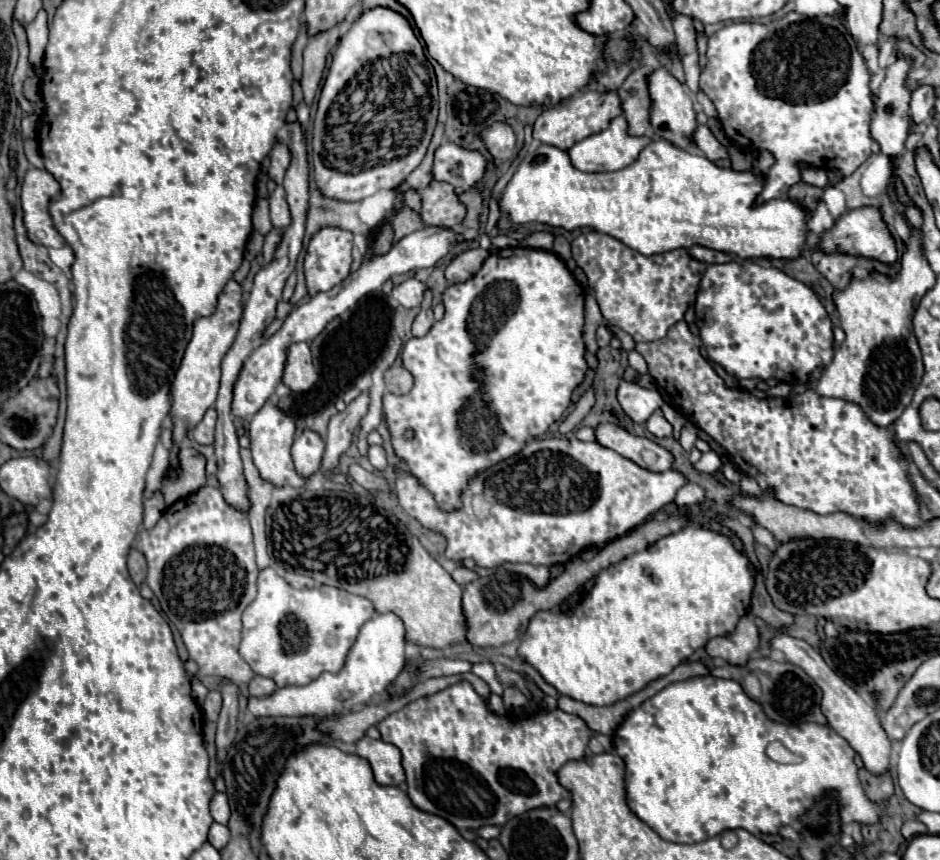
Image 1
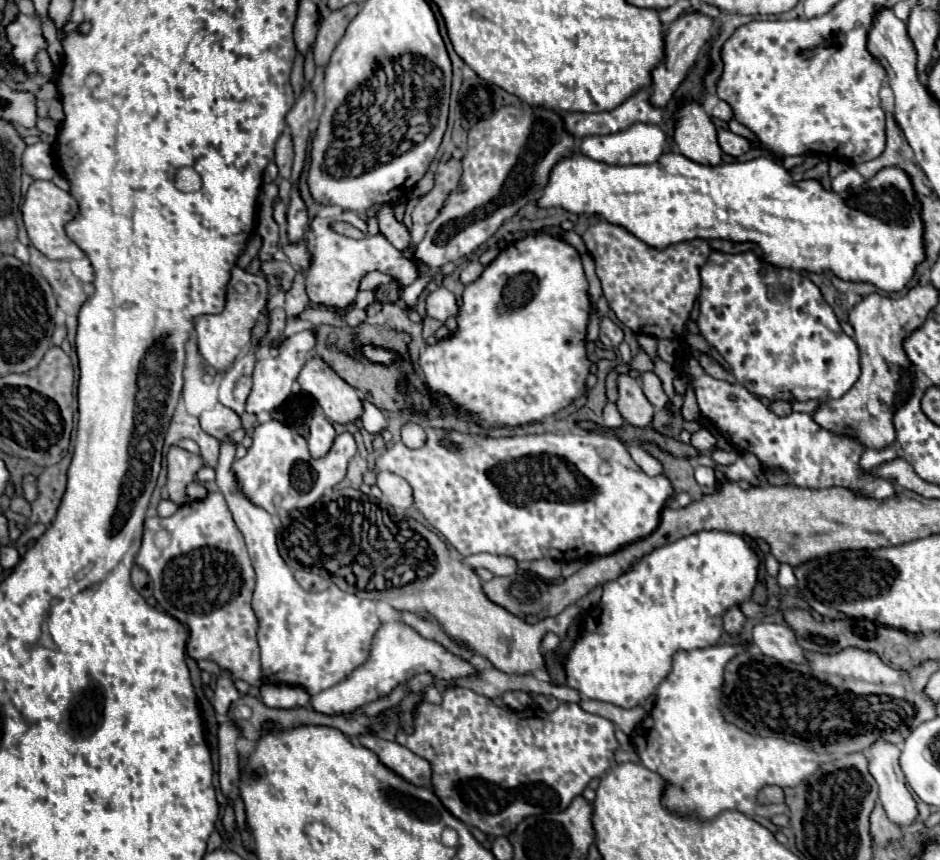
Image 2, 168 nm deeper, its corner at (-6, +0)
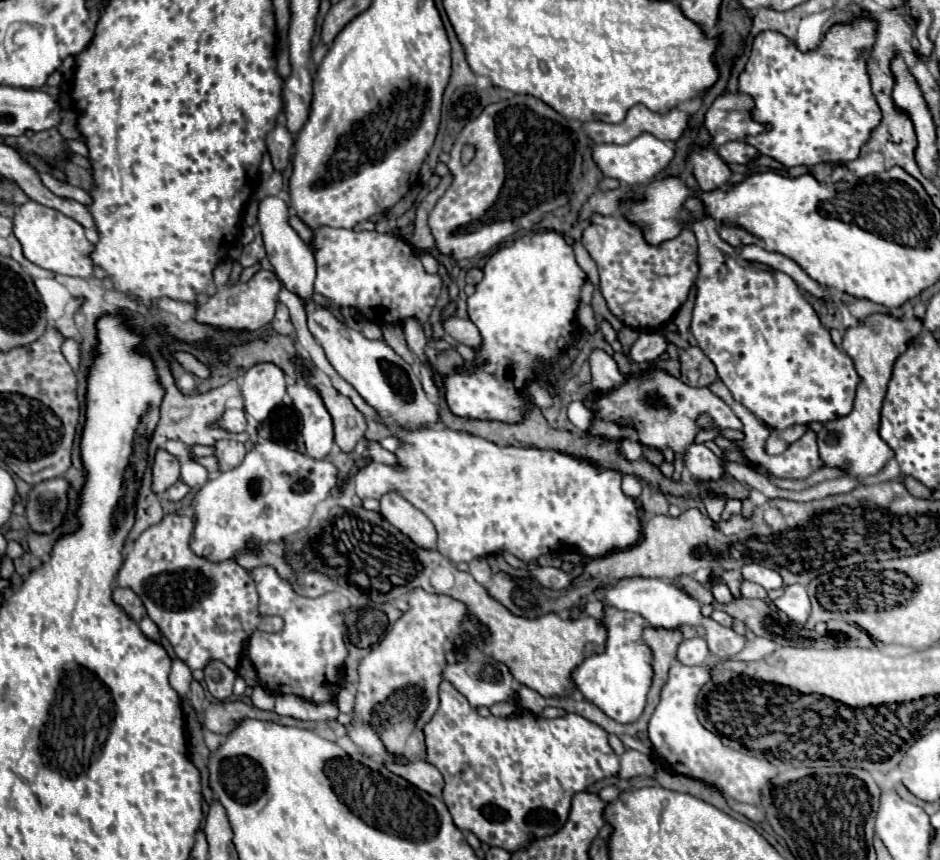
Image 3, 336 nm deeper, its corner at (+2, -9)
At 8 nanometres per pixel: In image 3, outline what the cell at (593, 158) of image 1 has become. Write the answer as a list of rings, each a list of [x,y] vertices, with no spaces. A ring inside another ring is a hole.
[[[644,134],[638,136],[636,140],[618,146],[618,144],[596,144],[592,150],[592,156],[596,160],[596,164],[600,166],[604,176],[616,178],[622,184],[634,186],[634,184],[646,184],[650,182],[660,170],[664,170],[668,166],[668,162],[674,158],[674,148],[662,140],[658,140],[652,134]]]

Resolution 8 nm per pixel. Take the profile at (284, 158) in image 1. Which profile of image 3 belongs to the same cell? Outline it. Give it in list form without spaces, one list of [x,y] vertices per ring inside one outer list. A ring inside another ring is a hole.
[[[276,126],[268,138],[266,138],[266,144],[268,144],[268,152],[272,156],[272,164],[276,170],[284,170],[290,162],[290,150],[292,150],[292,144],[294,144],[294,136],[288,132],[286,126]]]

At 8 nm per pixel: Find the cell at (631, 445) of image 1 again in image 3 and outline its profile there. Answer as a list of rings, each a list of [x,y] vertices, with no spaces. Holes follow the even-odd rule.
[[[622,476],[622,492],[628,498],[638,498],[642,492],[642,484],[640,480],[636,480],[634,476]]]

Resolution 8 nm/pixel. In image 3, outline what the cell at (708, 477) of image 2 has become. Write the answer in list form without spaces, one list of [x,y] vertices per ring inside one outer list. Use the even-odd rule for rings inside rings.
[[[706,496],[702,498],[704,500],[704,506],[706,506],[706,512],[708,512],[708,518],[712,522],[720,522],[720,514],[724,510],[724,498],[716,498],[716,496]]]

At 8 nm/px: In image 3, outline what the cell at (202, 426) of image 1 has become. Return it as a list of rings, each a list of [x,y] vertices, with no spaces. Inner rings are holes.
[[[226,410],[220,424],[228,432],[244,432],[246,430],[246,412],[244,410]]]

